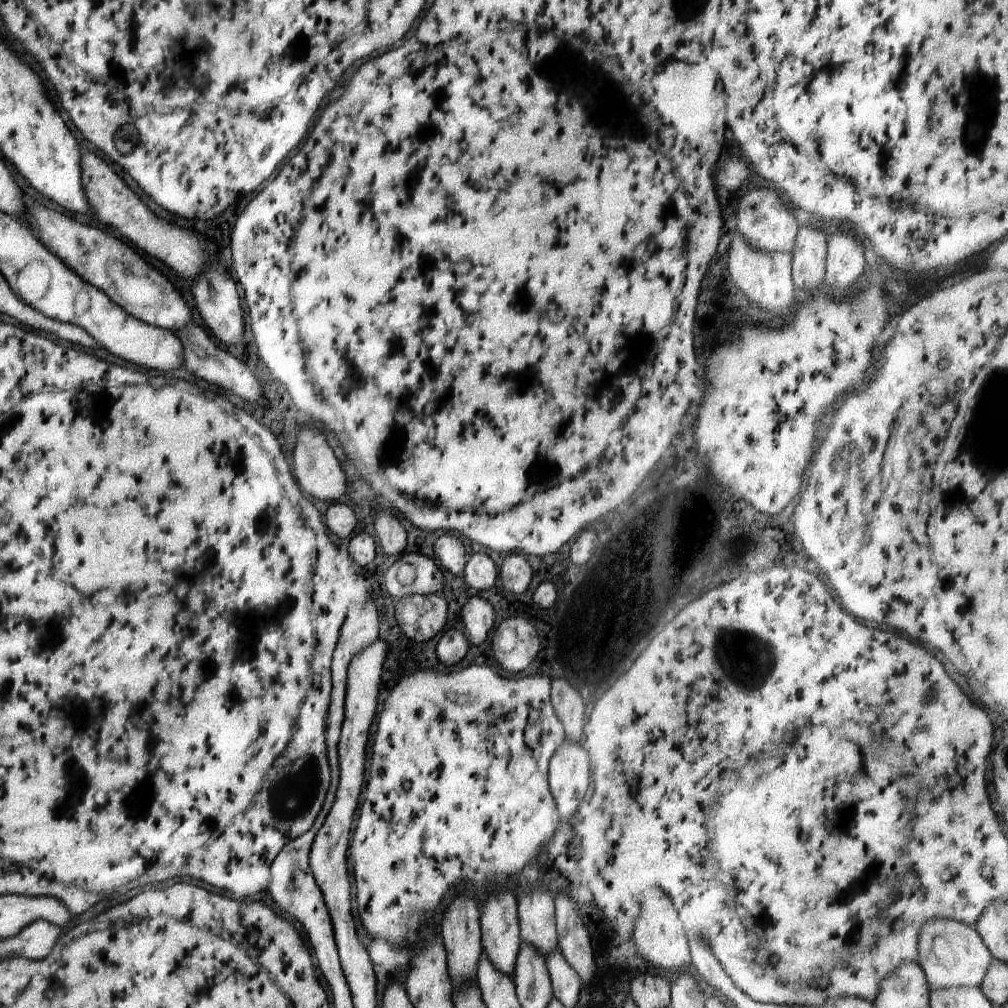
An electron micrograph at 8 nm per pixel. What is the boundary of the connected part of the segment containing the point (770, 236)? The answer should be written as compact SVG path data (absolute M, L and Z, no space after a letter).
M752 188L748 190L736 210L736 222L738 222L738 230L742 232L742 236L748 241L750 246L760 250L793 251L793 244L799 227L796 226L796 218L792 216L792 212L786 208L786 204L782 202L782 198L770 190L770 188Z

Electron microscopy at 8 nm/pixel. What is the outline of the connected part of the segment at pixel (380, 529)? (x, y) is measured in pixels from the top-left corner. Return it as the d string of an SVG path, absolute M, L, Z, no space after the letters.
M380 506L375 512L374 530L376 530L378 542L386 554L400 556L402 552L408 551L404 548L406 540L408 540L404 528L400 526L400 522L390 511L383 511Z

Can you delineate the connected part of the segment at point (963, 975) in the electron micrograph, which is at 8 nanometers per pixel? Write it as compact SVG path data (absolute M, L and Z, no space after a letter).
M956 919L929 920L920 927L918 942L919 965L926 975L930 992L944 987L979 987L993 959L974 926Z

